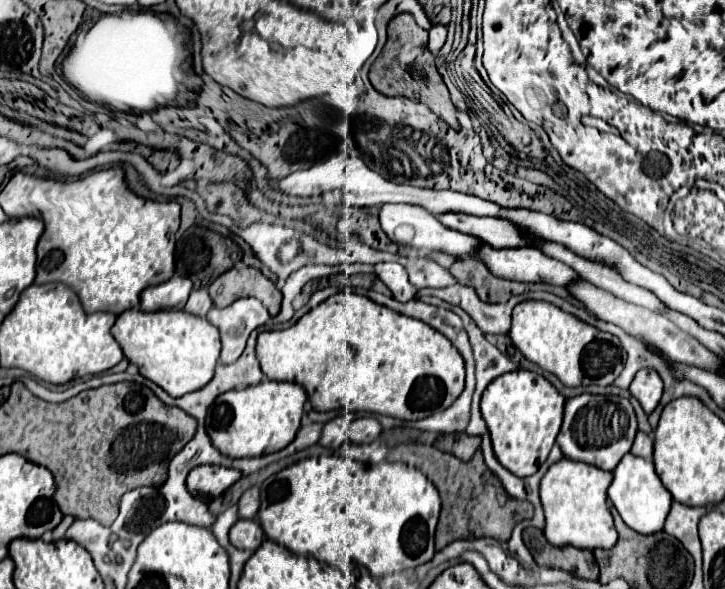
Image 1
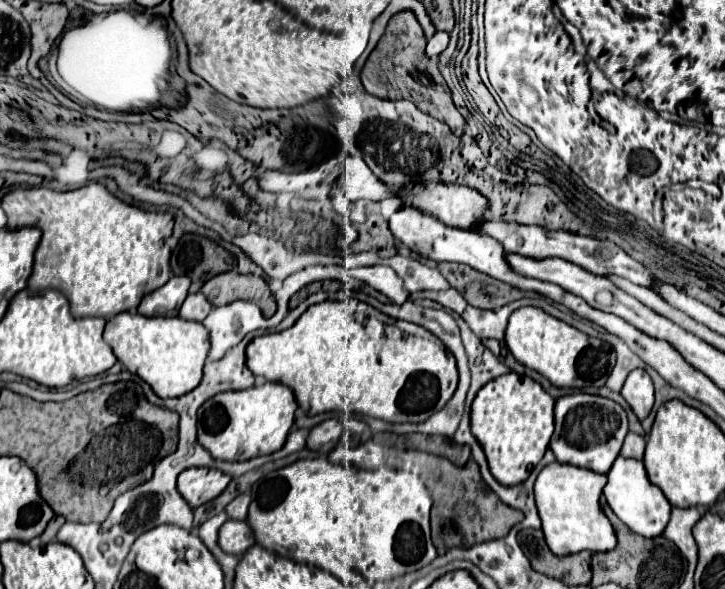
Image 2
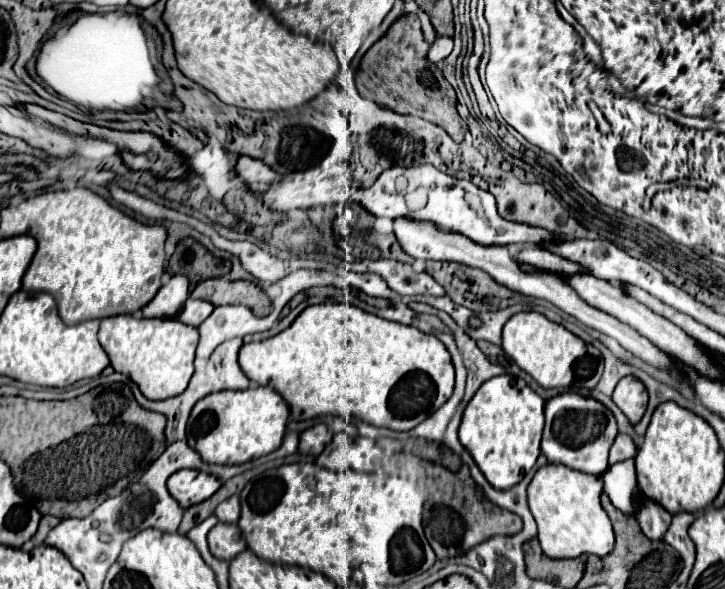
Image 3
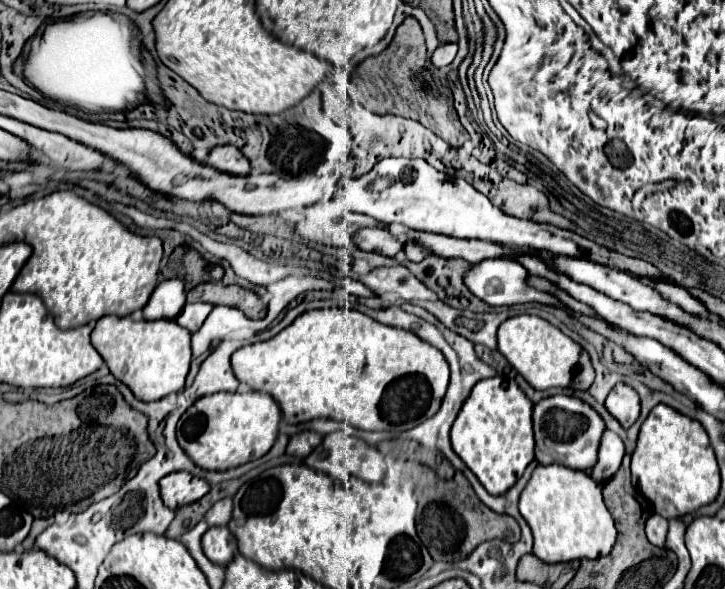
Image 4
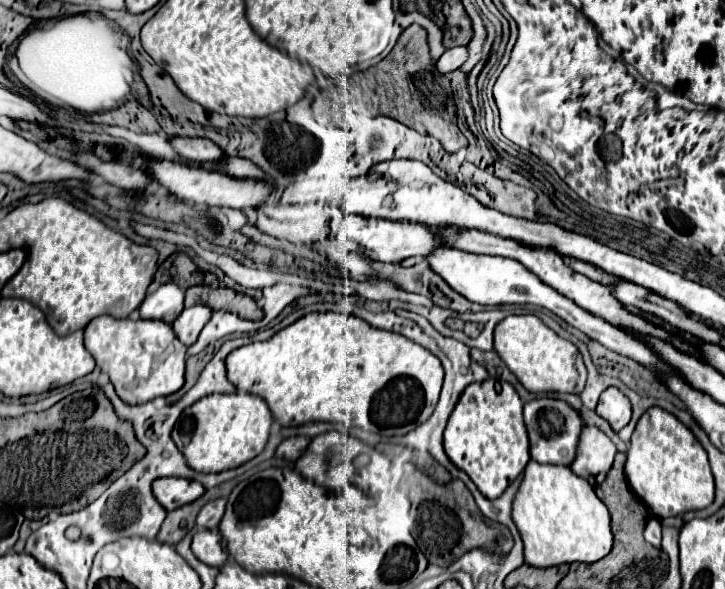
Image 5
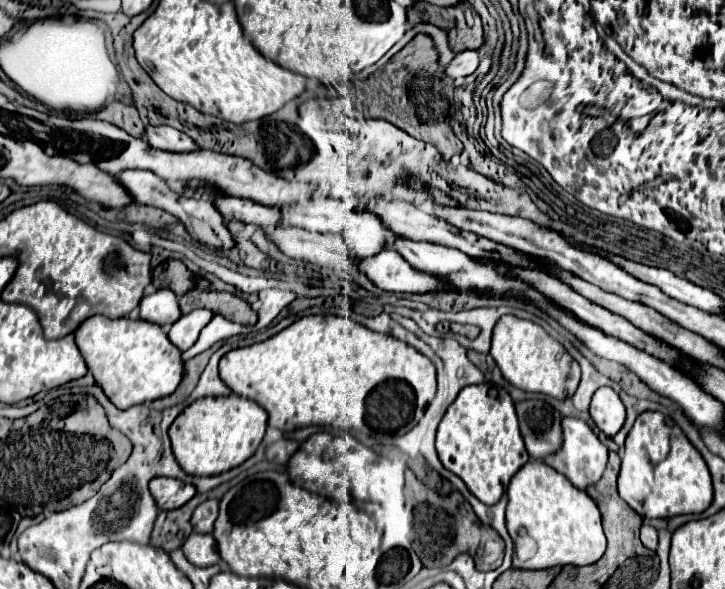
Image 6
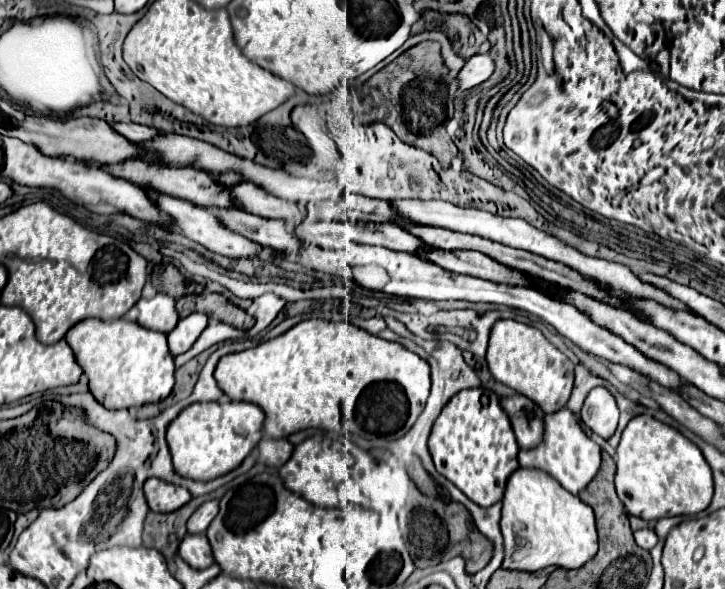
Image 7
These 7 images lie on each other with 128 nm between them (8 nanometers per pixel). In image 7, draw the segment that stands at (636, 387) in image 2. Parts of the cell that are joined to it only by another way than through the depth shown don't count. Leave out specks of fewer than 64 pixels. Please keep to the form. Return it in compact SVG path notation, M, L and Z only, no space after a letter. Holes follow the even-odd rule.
M598 386L588 394L580 416L592 432L608 440L616 432L618 418L620 418L616 398L610 394L608 388Z

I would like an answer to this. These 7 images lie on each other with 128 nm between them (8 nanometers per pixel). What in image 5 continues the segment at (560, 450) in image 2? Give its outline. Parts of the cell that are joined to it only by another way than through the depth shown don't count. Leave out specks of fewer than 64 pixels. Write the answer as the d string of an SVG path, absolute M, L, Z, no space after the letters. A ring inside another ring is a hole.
M538 398L524 406L524 422L530 436L530 456L540 464L572 464L576 458L576 444L580 442L580 432L586 422L570 404L556 398Z

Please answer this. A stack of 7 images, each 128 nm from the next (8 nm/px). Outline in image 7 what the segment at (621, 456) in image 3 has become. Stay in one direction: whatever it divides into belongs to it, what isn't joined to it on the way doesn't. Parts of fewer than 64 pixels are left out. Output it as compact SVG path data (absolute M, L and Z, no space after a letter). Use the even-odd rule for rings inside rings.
M562 408L558 412L546 414L546 432L544 432L544 444L532 448L532 450L520 450L518 460L522 468L540 468L552 474L568 492L578 494L584 490L602 464L602 450L596 442L590 440L590 436L580 426L576 414L568 412L568 408Z

